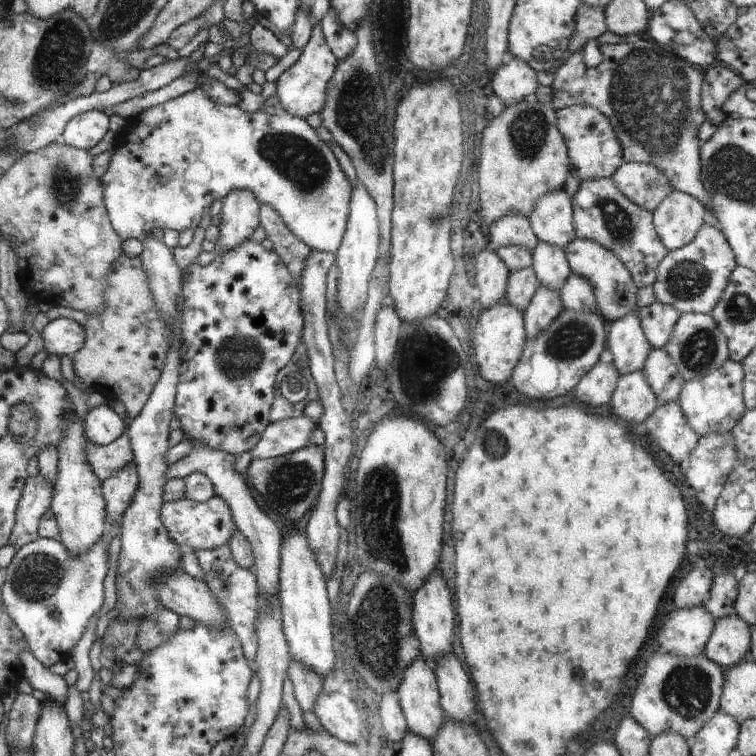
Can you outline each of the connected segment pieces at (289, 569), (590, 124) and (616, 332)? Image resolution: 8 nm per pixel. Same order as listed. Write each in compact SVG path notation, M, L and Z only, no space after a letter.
M296 528L283 536L280 560L277 598L291 658L305 664L311 671L316 671L324 680L335 658L334 621L330 619L332 614L326 592L326 578L305 534L301 534Z
M574 105L560 109L557 111L556 126L567 146L569 174L580 183L611 177L623 163L623 152L610 121L594 107Z
M637 312L611 324L605 346L610 350L612 364L620 376L642 371L652 350Z

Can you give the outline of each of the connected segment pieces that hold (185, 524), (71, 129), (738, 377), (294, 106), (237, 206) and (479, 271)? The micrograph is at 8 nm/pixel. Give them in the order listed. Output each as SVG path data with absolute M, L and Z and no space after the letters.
M214 496L206 502L194 502L190 498L182 498L176 502L164 502L160 510L166 534L182 549L192 548L194 551L203 551L227 545L230 536L238 532L234 524L234 516L220 496Z
M104 111L84 112L66 124L62 141L67 146L90 151L106 136L109 129L109 117Z
M728 360L707 377L682 385L677 403L696 434L703 437L710 433L730 433L738 424L747 409L743 399L743 376L743 366Z
M315 23L310 42L302 48L302 55L294 66L280 75L276 82L277 89L273 97L278 98L280 111L304 120L311 114L322 112L326 104L326 86L332 80L337 65L338 61L324 41L319 24Z
M246 190L230 191L222 200L218 244L214 252L224 256L250 239L259 226L260 206Z
M486 248L476 258L476 274L472 281L478 285L478 300L484 309L492 308L505 298L509 277L506 265L497 254Z

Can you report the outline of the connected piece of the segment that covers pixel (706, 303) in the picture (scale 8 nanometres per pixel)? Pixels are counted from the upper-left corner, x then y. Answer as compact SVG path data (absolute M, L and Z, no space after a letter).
M705 222L690 244L670 251L661 260L653 284L655 298L660 304L672 307L679 315L709 315L722 298L729 276L737 266L734 251L724 233L715 223Z

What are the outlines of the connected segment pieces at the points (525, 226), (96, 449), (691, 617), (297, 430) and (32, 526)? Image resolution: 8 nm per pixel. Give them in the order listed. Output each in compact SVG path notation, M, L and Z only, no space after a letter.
M517 213L506 215L499 221L495 221L493 225L490 225L490 234L491 241L500 247L525 248L530 254L533 254L540 242L528 218Z
M126 434L108 446L96 446L88 441L86 448L86 462L101 482L114 476L120 468L135 464Z
M702 605L677 609L668 615L656 640L660 650L670 656L702 654L715 627L715 620Z
M305 415L270 422L257 446L250 452L251 458L274 459L293 454L311 444L310 436L318 428L318 420Z
M40 472L36 476L27 477L22 496L16 508L16 524L8 538L8 543L16 550L36 540L38 526L44 512L51 507L54 486L50 486Z

